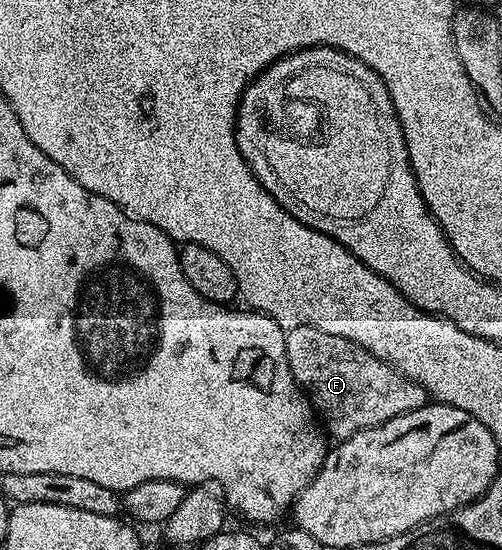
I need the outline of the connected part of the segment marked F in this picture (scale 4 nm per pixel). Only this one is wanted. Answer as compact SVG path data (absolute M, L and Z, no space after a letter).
M315 326L288 329L285 349L295 382L313 405L324 431L330 437L333 435L334 441L346 440L351 438L351 434L359 434L359 430L379 426L399 414L419 410L427 402L423 386L411 382L390 364L363 350L363 346L347 338L327 334L327 330L315 330Z

